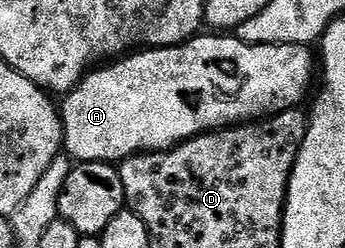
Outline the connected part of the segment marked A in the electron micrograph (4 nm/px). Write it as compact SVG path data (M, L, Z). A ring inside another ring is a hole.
M214 32L206 33L181 42L178 46L142 48L121 60L114 60L101 68L91 69L90 73L83 78L82 83L78 85L78 89L65 95L63 102L66 103L61 103L60 106L65 153L78 162L118 164L123 158L131 158L134 154L152 150L169 150L170 147L177 146L180 142L186 142L198 134L208 134L212 130L221 130L255 120L273 118L283 114L285 110L293 110L303 105L301 102L305 100L306 93L310 90L310 81L313 78L315 81L316 78L316 54L315 51L313 54L313 49L310 46L297 46L296 44L256 44L253 46L247 42L241 42L236 36L219 36Z

